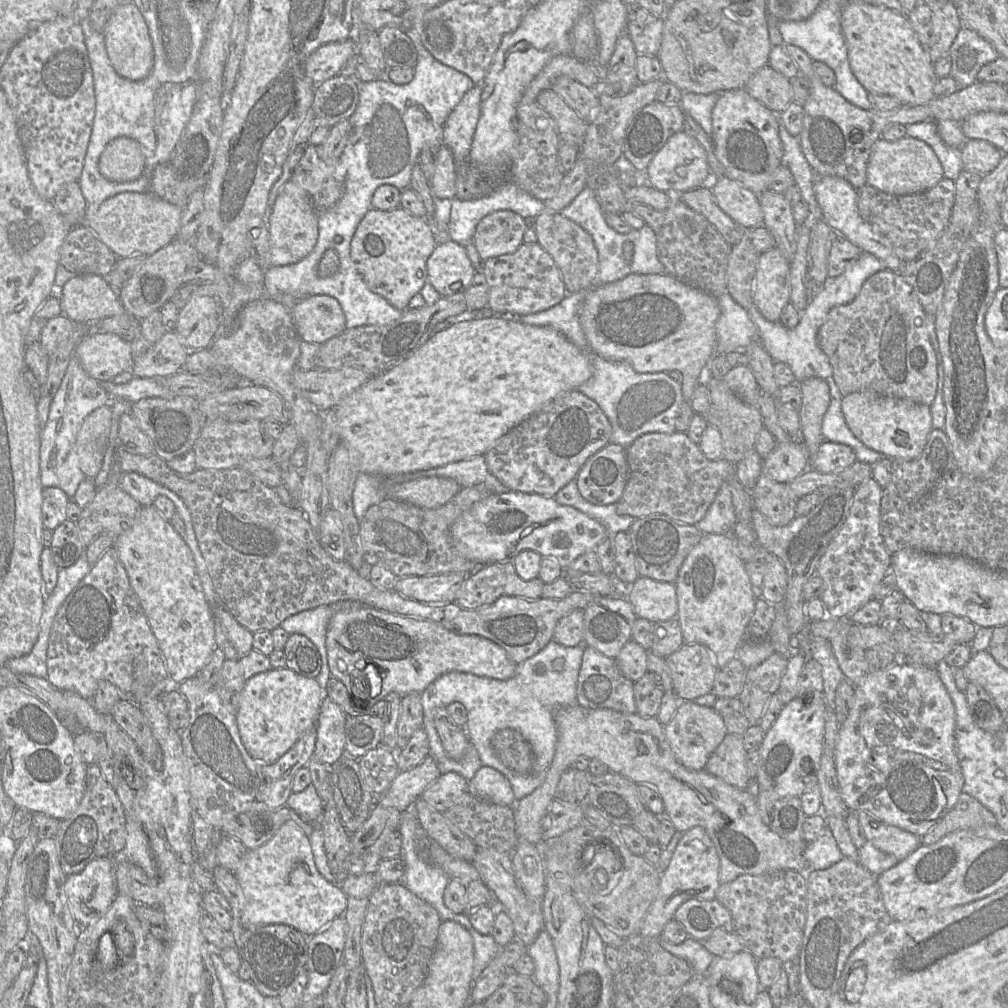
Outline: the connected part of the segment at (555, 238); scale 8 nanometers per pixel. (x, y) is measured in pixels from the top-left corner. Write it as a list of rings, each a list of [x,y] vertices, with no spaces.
[[[542,211],[534,218],[537,243],[548,252],[558,267],[568,294],[591,286],[598,274],[598,252],[591,235],[560,212]]]

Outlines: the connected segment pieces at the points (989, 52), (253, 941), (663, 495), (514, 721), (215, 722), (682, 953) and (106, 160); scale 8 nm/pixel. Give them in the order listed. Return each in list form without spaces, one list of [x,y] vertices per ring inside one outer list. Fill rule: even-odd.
[[[964,26],[958,32],[948,55],[951,59],[950,76],[960,89],[977,82],[981,67],[999,57],[991,43]]]
[[[218,864],[213,869],[212,875],[216,891],[226,898],[231,907],[230,931],[234,936],[236,949],[241,959],[247,961],[251,967],[251,982],[262,995],[279,997],[303,968],[306,968],[309,939],[314,936],[306,935],[285,924],[244,927],[241,922],[244,894],[234,873]]]
[[[647,433],[627,450],[628,480],[619,501],[618,515],[635,519],[663,514],[681,524],[695,525],[706,514],[723,483],[736,477],[736,466],[723,458],[709,460],[686,433]]]
[[[551,640],[542,650],[540,650],[537,654],[535,654],[534,656],[526,659],[525,661],[517,664],[516,666],[516,670],[514,675],[507,679],[507,680],[498,680],[498,679],[493,679],[493,678],[489,678],[489,677],[481,677],[481,676],[477,676],[471,673],[464,673],[464,672],[448,672],[445,674],[442,674],[441,676],[439,676],[437,679],[435,679],[422,693],[421,693],[421,702],[422,702],[422,706],[423,706],[423,711],[424,711],[424,717],[423,717],[423,726],[422,728],[426,731],[427,737],[428,737],[428,741],[429,741],[429,755],[431,757],[433,757],[433,759],[436,761],[436,764],[438,766],[438,769],[440,770],[441,774],[445,774],[448,772],[456,772],[458,774],[460,774],[461,776],[463,776],[465,778],[465,776],[463,774],[461,774],[460,772],[454,770],[454,768],[458,768],[458,767],[451,767],[452,764],[454,764],[454,762],[451,760],[451,758],[446,754],[441,739],[436,731],[436,728],[434,726],[434,714],[435,714],[435,709],[436,708],[446,708],[450,703],[452,702],[460,702],[461,704],[463,704],[463,706],[466,708],[467,710],[467,722],[465,725],[465,731],[469,737],[470,743],[472,743],[475,748],[478,751],[480,760],[482,762],[482,765],[485,765],[487,767],[492,767],[494,769],[496,769],[497,771],[499,771],[500,773],[502,773],[506,778],[507,778],[507,774],[508,772],[510,772],[508,769],[499,759],[498,757],[495,755],[495,753],[493,752],[492,746],[491,746],[491,740],[494,736],[494,734],[501,729],[505,729],[505,728],[511,728],[514,730],[519,731],[522,736],[524,737],[524,739],[530,744],[531,748],[532,748],[532,752],[533,752],[533,765],[532,765],[532,771],[531,773],[527,774],[527,775],[520,775],[521,777],[528,777],[528,776],[536,776],[538,774],[538,772],[547,772],[552,759],[554,757],[554,753],[555,753],[555,747],[556,747],[556,742],[557,742],[557,729],[556,729],[556,725],[554,722],[554,718],[553,718],[553,713],[554,713],[554,709],[559,707],[559,706],[566,706],[566,705],[574,705],[577,704],[577,698],[576,698],[576,685],[577,685],[577,680],[578,680],[578,675],[579,675],[579,671],[580,671],[580,667],[581,667],[581,663],[582,663],[582,657],[583,657],[583,653],[584,653],[584,646],[583,645],[578,645],[578,646],[573,646],[573,647],[566,647],[563,646],[561,644],[559,644],[558,642],[556,642],[555,640]],[[555,658],[562,658],[564,660],[564,665],[561,671],[556,671],[553,669],[552,667],[552,662]]]
[[[195,675],[180,683],[178,691],[187,701],[190,719],[180,731],[180,739],[189,774],[191,819],[193,825],[193,847],[197,856],[209,847],[216,847],[223,835],[222,827],[232,818],[248,811],[274,811],[286,805],[292,793],[295,773],[307,766],[313,758],[317,731],[307,731],[282,757],[272,764],[252,758],[246,751],[239,734],[235,712],[231,712],[221,701],[214,685],[202,683]]]
[[[688,937],[682,944],[674,945],[663,938],[659,938],[660,946],[667,952],[684,959],[692,967],[694,977],[705,976],[714,957],[702,942]]]
[[[127,136],[111,140],[99,158],[99,171],[113,182],[128,182],[139,178],[144,169],[144,157],[137,141]]]

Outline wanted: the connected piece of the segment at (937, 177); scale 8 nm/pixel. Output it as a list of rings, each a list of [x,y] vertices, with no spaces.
[[[905,136],[896,141],[879,139],[870,149],[867,185],[884,193],[903,196],[921,193],[935,186],[944,178],[942,165],[933,149],[925,142]]]

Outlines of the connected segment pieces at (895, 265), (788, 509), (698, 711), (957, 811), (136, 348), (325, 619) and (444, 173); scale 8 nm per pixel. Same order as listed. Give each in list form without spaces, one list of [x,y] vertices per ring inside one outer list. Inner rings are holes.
[[[816,175],[814,193],[822,211],[822,219],[832,230],[842,234],[862,251],[878,258],[887,270],[898,272],[902,261],[896,256],[891,242],[860,217],[857,190],[849,182],[835,176]]]
[[[764,472],[752,491],[753,508],[759,510],[776,527],[785,526],[797,517],[797,500],[789,483],[777,482]]]
[[[681,701],[663,730],[677,759],[685,767],[696,771],[705,769],[710,755],[728,733],[722,717],[713,707],[698,705],[693,701]]]
[[[962,792],[954,807],[921,837],[921,844],[930,845],[951,832],[984,825],[997,826],[996,817],[977,799]]]
[[[173,331],[152,343],[139,332],[131,340],[132,374],[140,378],[166,378],[182,370],[190,353]]]
[[[342,603],[321,605],[292,615],[280,624],[280,627],[290,635],[301,634],[306,636],[319,650],[322,664],[316,680],[322,689],[326,688],[331,677],[326,647],[327,629],[336,610],[346,605]]]
[[[444,144],[436,152],[435,170],[429,185],[437,199],[456,197],[455,161],[451,150]]]

